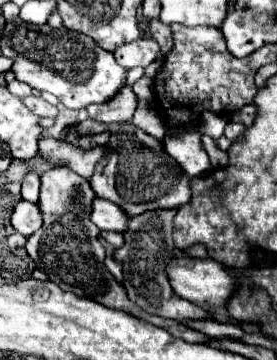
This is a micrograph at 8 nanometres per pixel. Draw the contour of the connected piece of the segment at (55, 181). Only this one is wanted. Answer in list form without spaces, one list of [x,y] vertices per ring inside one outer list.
[[[57,165],[57,167],[51,167],[43,175],[41,199],[39,199],[39,205],[43,211],[43,227],[27,239],[27,253],[37,263],[37,269],[47,273],[47,277],[53,283],[57,283],[63,291],[71,291],[79,297],[93,299],[105,307],[119,309],[119,311],[125,311],[133,317],[145,319],[145,321],[159,325],[159,327],[167,329],[169,333],[173,333],[175,337],[181,337],[189,343],[209,343],[209,339],[211,339],[209,335],[193,331],[193,329],[189,329],[181,323],[175,323],[175,321],[151,317],[149,313],[139,309],[139,305],[129,301],[123,283],[119,283],[105,267],[105,247],[99,241],[101,229],[91,221],[91,215],[89,215],[95,197],[97,195],[91,189],[89,181],[79,177],[69,167]]]

